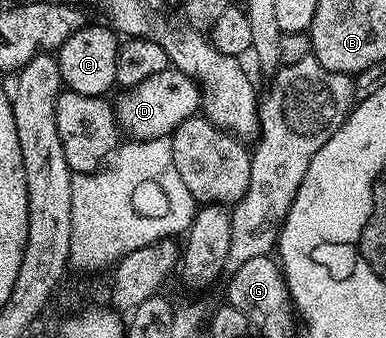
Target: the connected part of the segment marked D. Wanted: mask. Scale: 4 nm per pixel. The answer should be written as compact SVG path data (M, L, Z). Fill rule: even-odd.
M175 68L158 72L156 76L150 76L150 80L142 80L142 84L121 89L119 93L114 98L116 121L121 131L132 140L167 138L202 106L202 95L196 81Z

